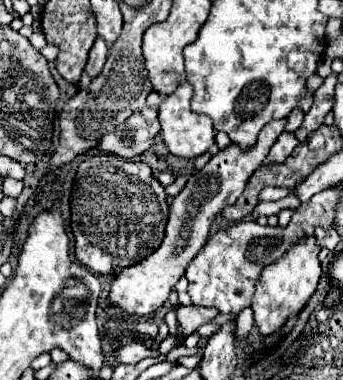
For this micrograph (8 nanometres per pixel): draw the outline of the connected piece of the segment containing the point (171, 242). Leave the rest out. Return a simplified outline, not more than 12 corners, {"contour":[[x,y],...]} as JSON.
{"contour":[[287,119],[231,143],[189,177],[163,243],[115,277],[109,299],[149,315],[167,301],[223,207],[241,197]]}

